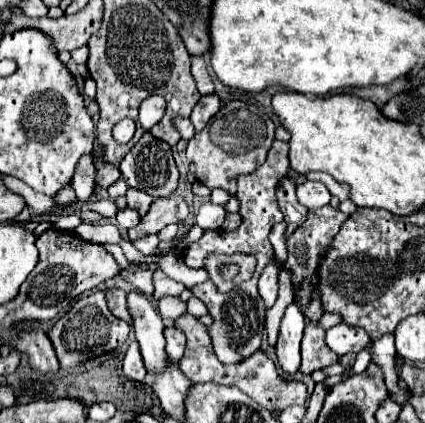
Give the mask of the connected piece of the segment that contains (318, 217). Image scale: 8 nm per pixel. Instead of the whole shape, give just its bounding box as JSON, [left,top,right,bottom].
[285,204,347,286]

